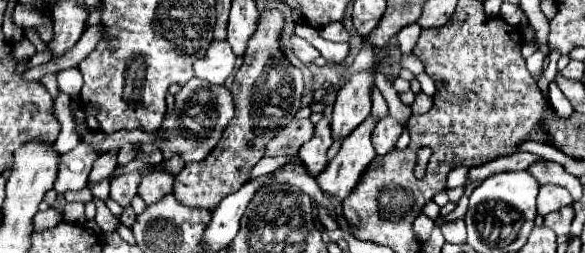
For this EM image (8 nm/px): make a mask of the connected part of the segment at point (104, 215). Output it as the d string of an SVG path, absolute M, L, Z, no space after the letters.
M93 198L93 202L96 205L96 209L98 209L98 213L96 213L96 223L98 223L98 227L100 227L102 231L108 231L108 233L116 231L116 225L118 225L116 221L118 221L118 217L114 217L114 215L106 209L104 201Z

